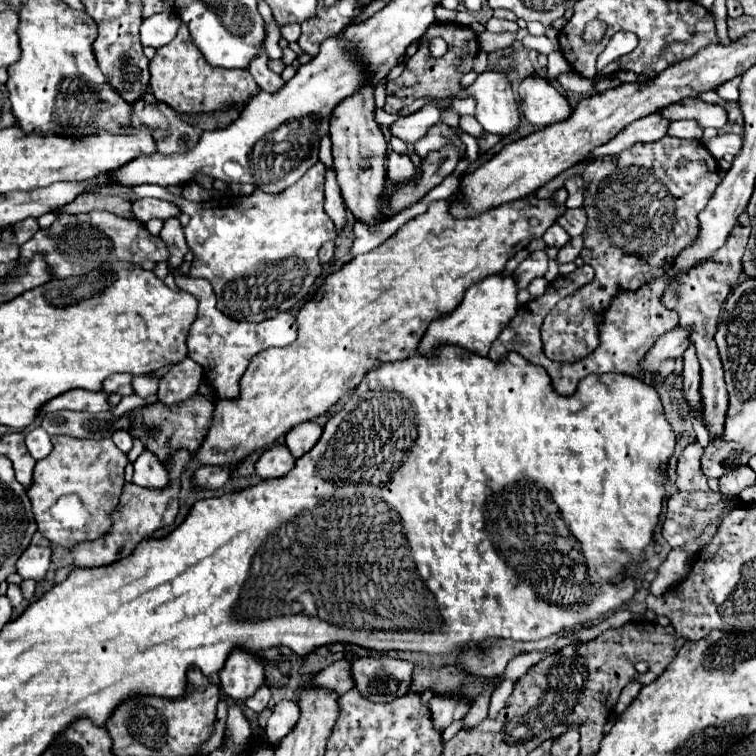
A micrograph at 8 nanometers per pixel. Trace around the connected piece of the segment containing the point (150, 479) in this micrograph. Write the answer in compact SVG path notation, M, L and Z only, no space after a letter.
M143 451L137 457L137 461L133 463L133 467L135 467L133 483L141 485L141 487L157 487L157 489L161 489L161 485L165 485L165 481L169 481L167 473L165 473L165 467L163 467L161 459L155 453Z

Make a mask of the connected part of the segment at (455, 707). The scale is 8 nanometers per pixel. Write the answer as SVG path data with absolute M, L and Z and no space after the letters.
M433 697L429 701L429 709L431 709L433 727L437 731L445 731L451 723L465 717L469 705L465 705L465 701L443 701L443 697Z

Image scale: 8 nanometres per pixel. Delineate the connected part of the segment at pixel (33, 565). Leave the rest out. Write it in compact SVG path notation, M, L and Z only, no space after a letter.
M31 545L17 561L17 573L23 579L41 581L51 565L51 547L35 547Z

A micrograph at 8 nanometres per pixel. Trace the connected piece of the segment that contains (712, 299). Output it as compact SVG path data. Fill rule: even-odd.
M743 213L739 217L735 229L733 229L733 235L729 237L729 243L723 245L723 249L717 251L715 261L703 261L701 265L697 265L687 275L681 275L679 281L673 281L671 287L669 287L677 295L665 295L663 297L665 307L679 313L679 325L689 331L689 339L697 349L697 357L699 357L699 363L701 363L701 389L699 389L701 405L703 405L701 417L705 421L705 429L709 431L709 435L713 439L719 439L723 435L725 417L727 417L727 389L725 389L725 379L723 379L723 365L721 365L713 335L717 331L721 307L723 307L725 299L729 297L729 293L737 287L739 275L743 273L741 257L745 253L749 233L751 233L751 223L749 223L747 213Z

